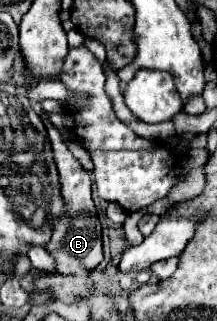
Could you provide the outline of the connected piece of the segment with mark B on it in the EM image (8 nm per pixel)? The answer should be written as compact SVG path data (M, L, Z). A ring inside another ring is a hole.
M44 121L44 123L48 127L48 137L50 137L52 151L54 151L54 161L56 161L58 175L60 175L64 215L60 215L58 223L52 223L52 239L48 241L48 247L46 247L46 251L56 261L56 269L48 277L38 277L34 281L34 285L38 289L52 287L56 291L56 299L60 299L62 303L74 303L74 299L82 299L82 297L92 295L92 289L90 289L92 281L88 279L88 275L104 259L102 227L100 227L96 207L92 201L92 191L90 191L92 177L90 177L90 173L84 171L82 165L74 159L74 155L66 147L66 143L60 139L60 131L54 125L50 125L48 121Z

